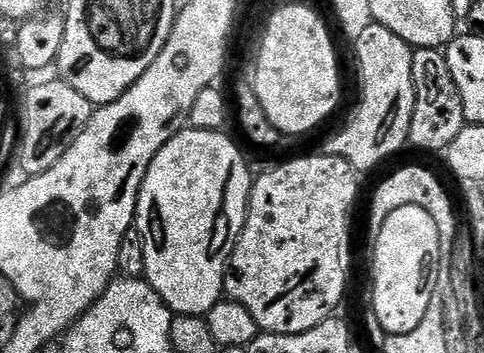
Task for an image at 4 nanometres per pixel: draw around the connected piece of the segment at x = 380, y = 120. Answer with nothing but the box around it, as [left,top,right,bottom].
[322,24,414,172]

